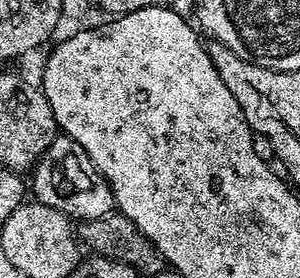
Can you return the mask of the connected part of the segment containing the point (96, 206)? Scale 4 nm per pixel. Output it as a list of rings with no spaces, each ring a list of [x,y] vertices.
[[[59,133],[48,145],[45,153],[38,158],[32,168],[32,195],[37,202],[48,205],[57,211],[63,211],[71,220],[98,220],[108,212],[112,196],[106,185],[106,178],[97,171],[84,149],[75,139]]]

